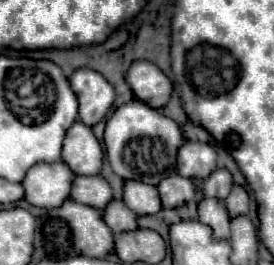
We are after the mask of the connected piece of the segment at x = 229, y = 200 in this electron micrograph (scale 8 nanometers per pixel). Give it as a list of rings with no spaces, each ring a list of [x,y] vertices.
[[[242,185],[232,187],[230,195],[226,197],[226,209],[228,209],[230,217],[238,217],[238,215],[248,213],[248,193]]]

